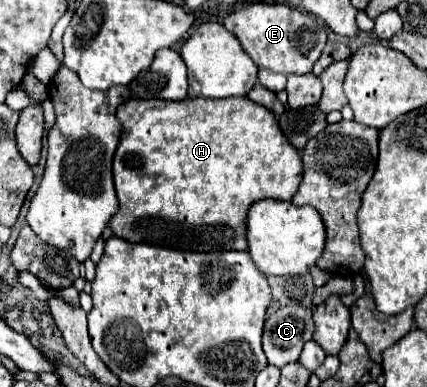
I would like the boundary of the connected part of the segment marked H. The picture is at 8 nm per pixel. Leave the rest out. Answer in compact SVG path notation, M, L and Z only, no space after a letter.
M238 96L238 98L224 98L224 100L212 100L212 98L184 98L178 102L166 102L166 100L142 100L142 98L130 98L128 102L118 106L116 112L118 120L122 122L122 138L118 144L118 150L114 154L114 184L116 194L120 202L120 210L110 220L110 228L118 238L124 238L128 242L144 242L154 244L162 248L174 248L174 250L196 250L196 252L216 252L216 250L248 250L246 244L246 216L254 202L262 198L276 198L276 200L292 200L294 192L298 190L302 182L302 156L300 152L286 140L282 130L278 128L278 118L268 108L262 108L260 104L254 104L250 98Z

